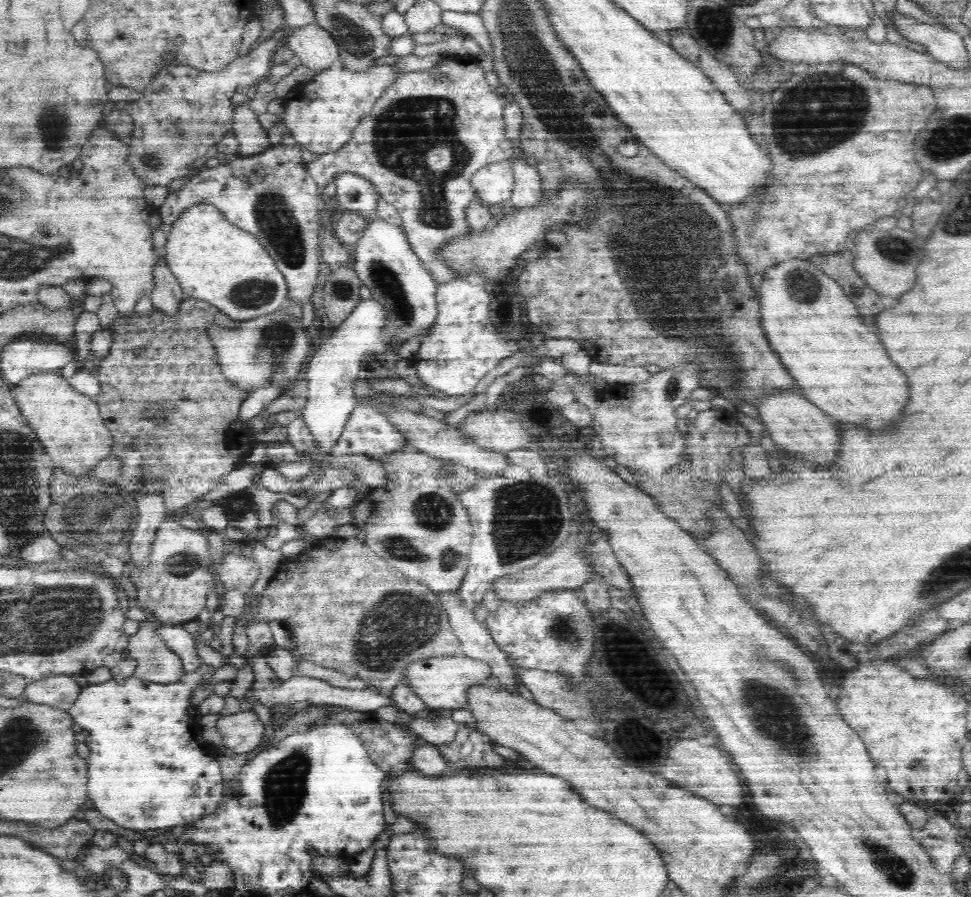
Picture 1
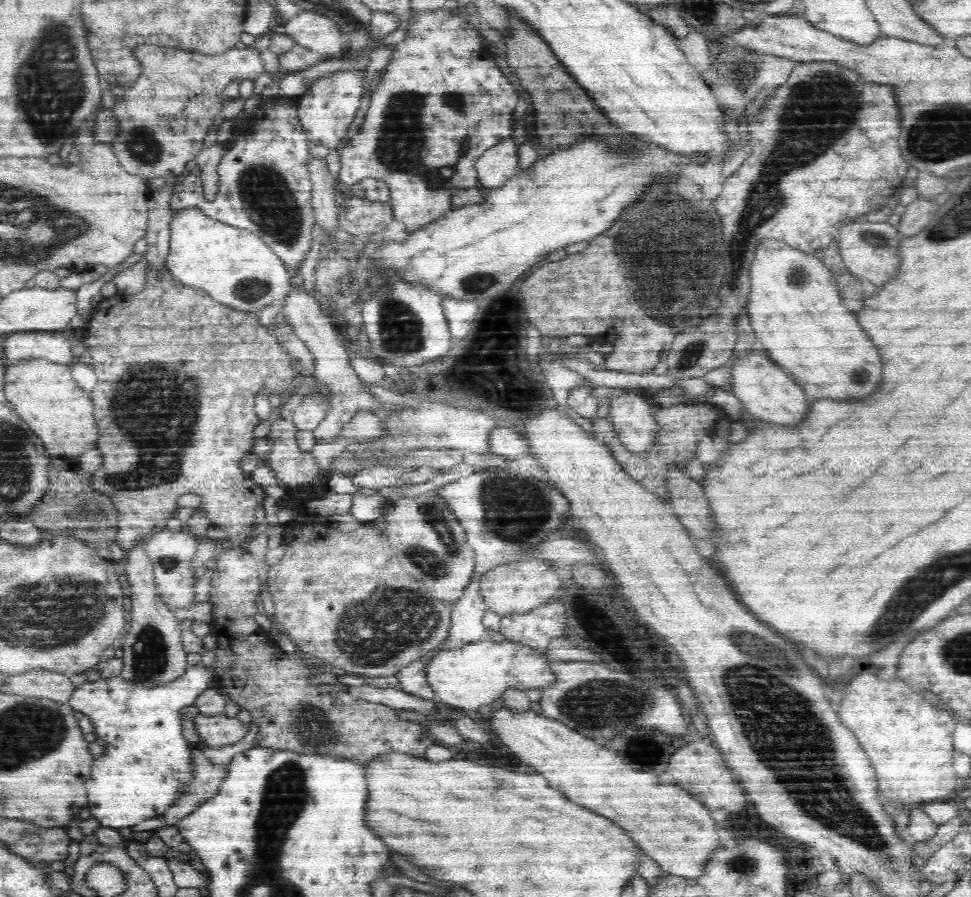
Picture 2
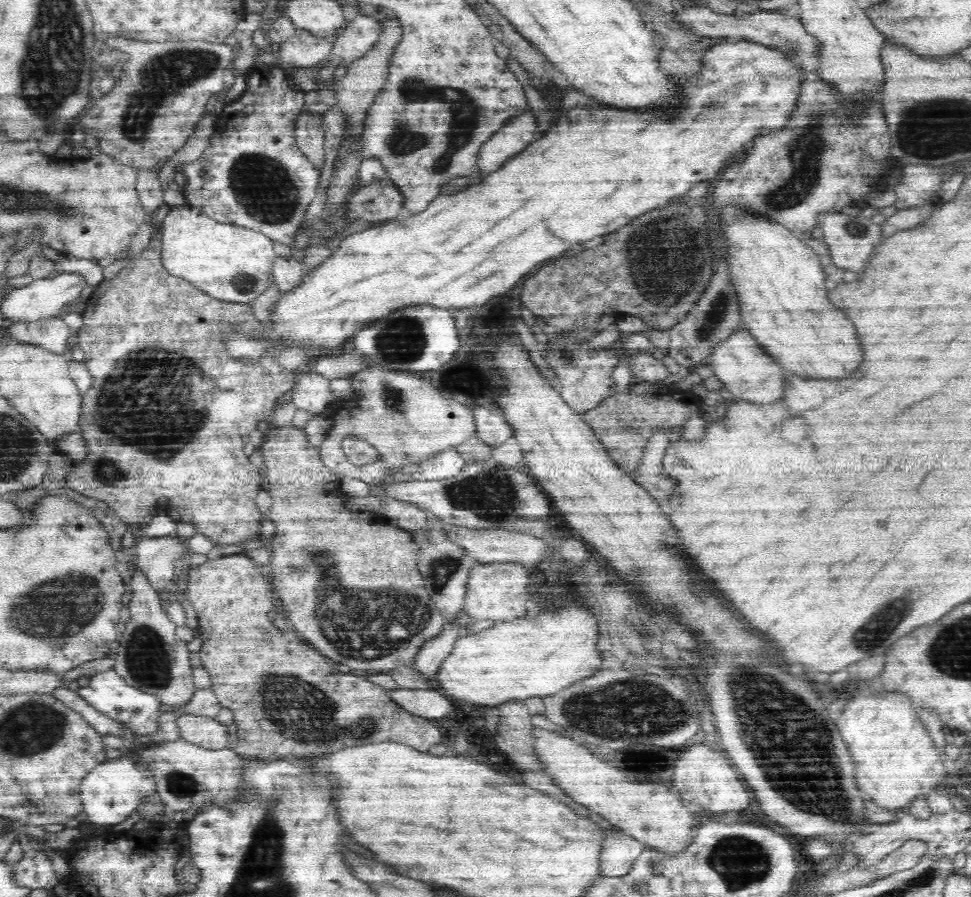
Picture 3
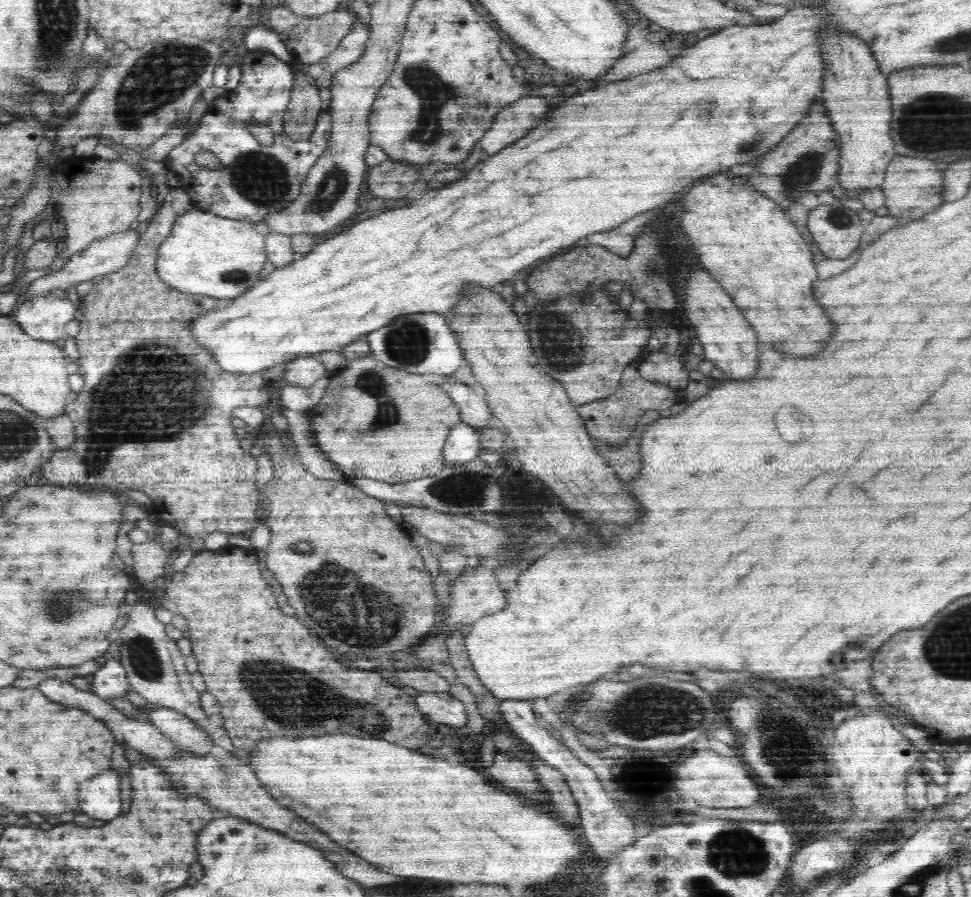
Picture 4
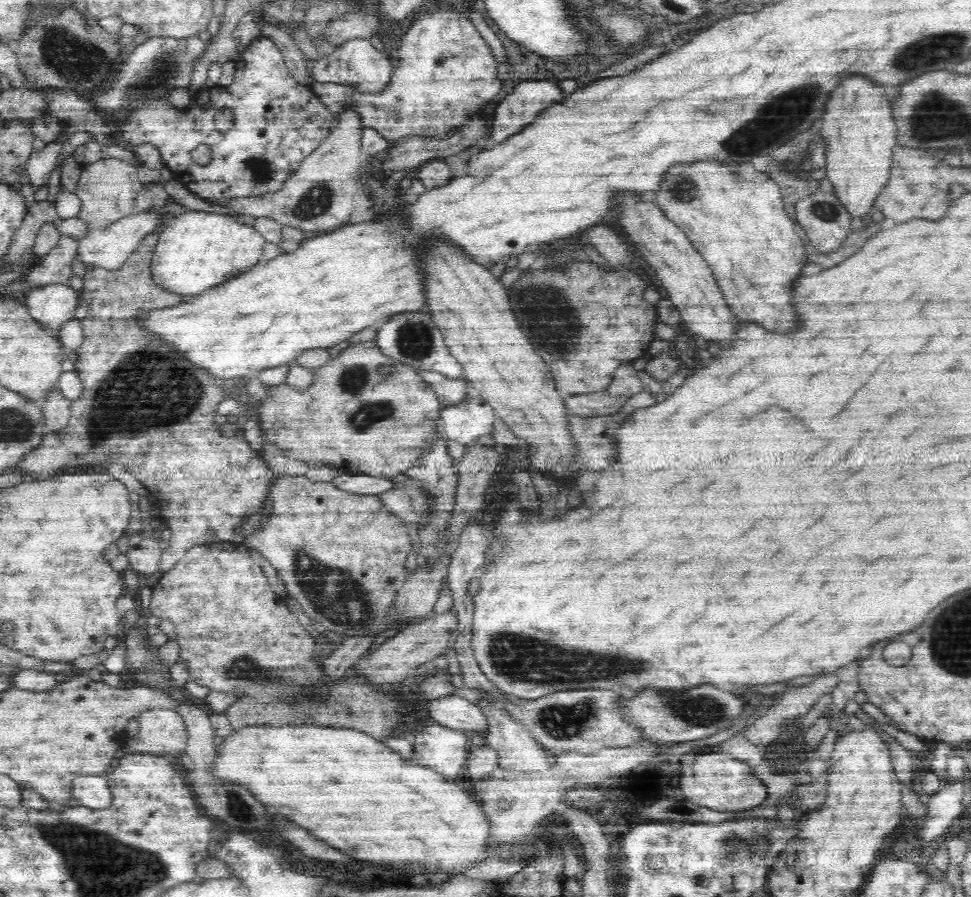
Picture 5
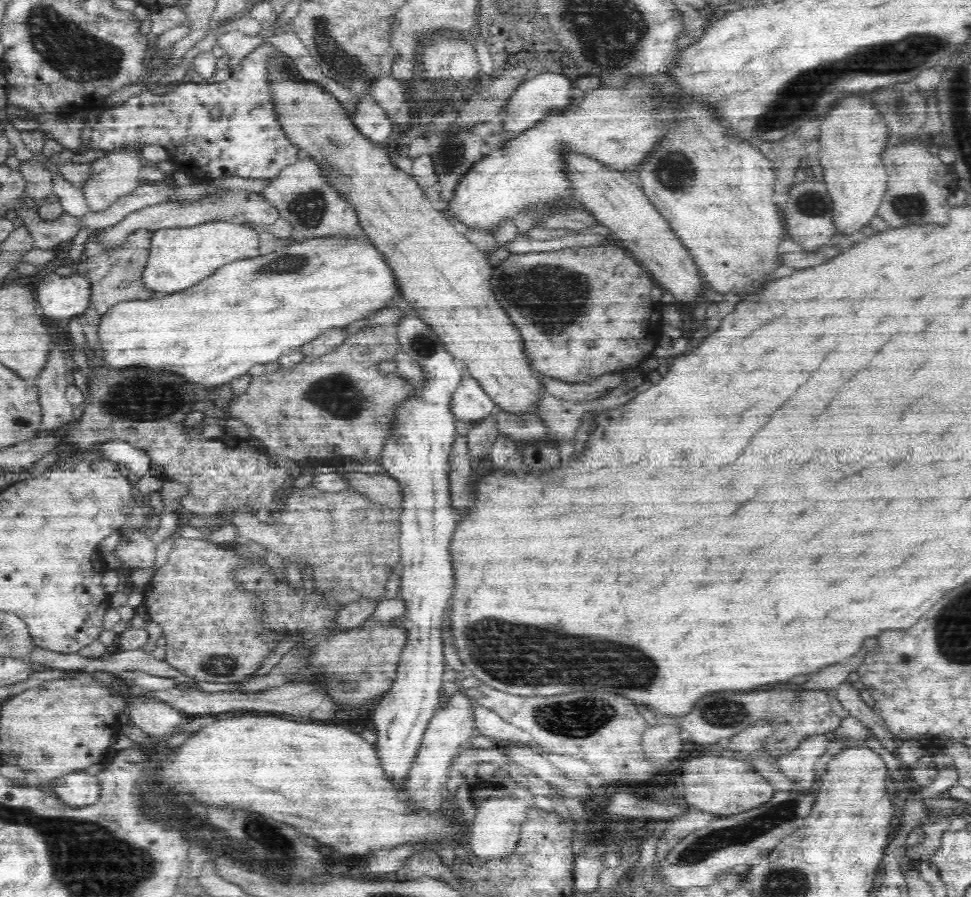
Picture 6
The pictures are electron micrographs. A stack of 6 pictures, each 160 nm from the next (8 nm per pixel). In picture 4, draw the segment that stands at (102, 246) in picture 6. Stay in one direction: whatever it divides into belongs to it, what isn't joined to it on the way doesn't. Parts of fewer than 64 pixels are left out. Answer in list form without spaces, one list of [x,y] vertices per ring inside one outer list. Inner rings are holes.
[[[180,186],[170,188],[160,206],[158,213],[151,218],[150,224],[142,232],[142,240],[138,244],[134,254],[130,257],[129,263],[119,271],[103,275],[95,280],[94,287],[84,300],[87,311],[86,320],[188,320],[188,316],[196,316],[196,312],[204,312],[204,308],[214,308],[216,300],[210,296],[188,296],[180,294],[176,290],[170,290],[157,276],[155,262],[157,260],[160,246],[170,236],[174,224],[184,214],[194,210],[190,195]]]

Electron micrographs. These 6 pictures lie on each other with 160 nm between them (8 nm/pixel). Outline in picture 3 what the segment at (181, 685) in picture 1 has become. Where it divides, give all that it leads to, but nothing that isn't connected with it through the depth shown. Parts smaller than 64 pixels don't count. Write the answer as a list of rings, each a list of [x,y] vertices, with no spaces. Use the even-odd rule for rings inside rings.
[[[114,668],[105,669],[89,677],[88,686],[81,688],[79,693],[84,699],[88,700],[90,705],[100,709],[102,713],[110,714],[110,717],[136,727],[144,735],[152,735],[157,730],[156,720],[161,713],[159,711],[161,703],[157,702],[154,696],[133,688]],[[123,756],[121,759],[108,760],[90,771],[79,786],[79,796],[86,820],[97,825],[111,827],[124,821],[136,808],[141,797],[152,795],[156,790],[153,777],[135,764],[135,760]]]

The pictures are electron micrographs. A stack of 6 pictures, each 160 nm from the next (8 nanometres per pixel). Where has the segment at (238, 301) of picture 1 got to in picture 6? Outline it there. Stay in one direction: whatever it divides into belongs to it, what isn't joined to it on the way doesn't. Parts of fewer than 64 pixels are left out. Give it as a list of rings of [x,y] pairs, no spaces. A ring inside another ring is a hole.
[[[212,221],[187,228],[162,228],[153,232],[141,284],[156,292],[178,292],[210,276],[220,266],[260,255],[259,232],[248,225]]]

